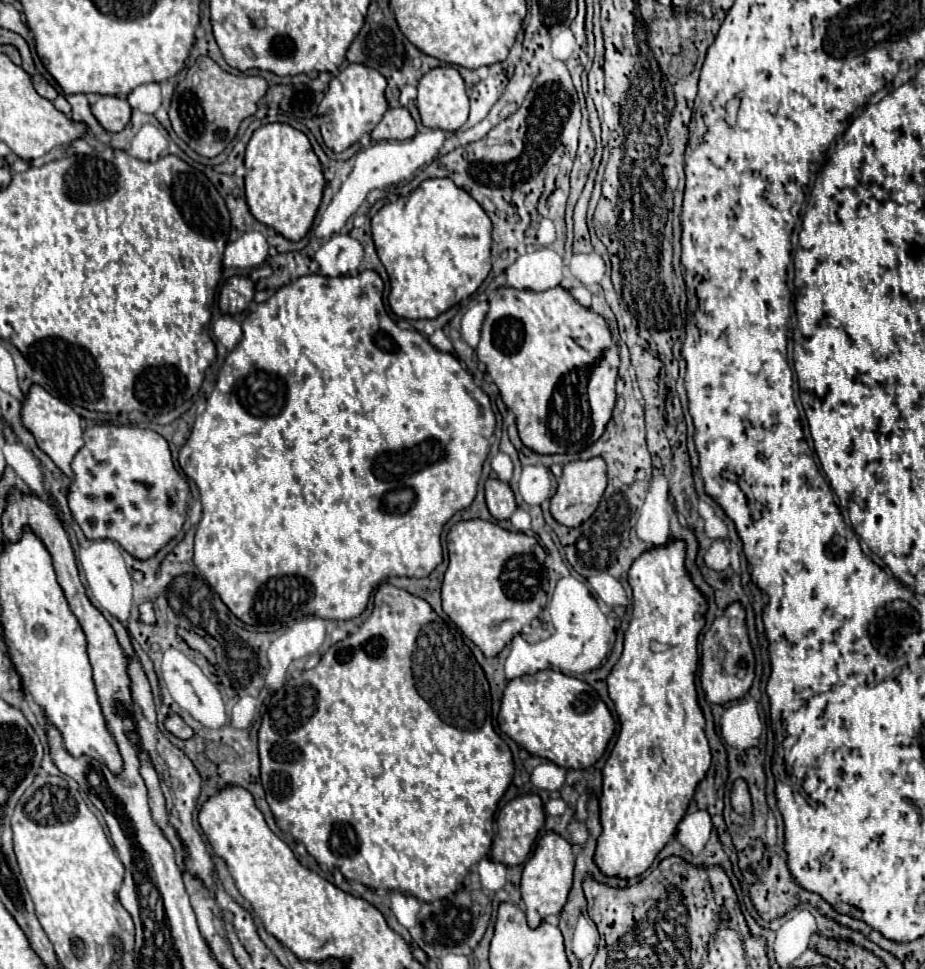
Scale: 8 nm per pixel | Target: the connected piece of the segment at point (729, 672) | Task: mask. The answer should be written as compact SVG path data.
M732 603L714 619L702 641L700 685L708 703L730 703L744 697L754 681L754 653L746 633L746 613L740 603Z

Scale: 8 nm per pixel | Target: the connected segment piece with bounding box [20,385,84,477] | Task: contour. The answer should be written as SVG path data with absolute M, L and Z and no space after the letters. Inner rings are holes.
M32 385L30 391L26 393L22 401L22 425L34 435L36 445L58 465L58 469L66 475L72 477L70 461L78 453L78 449L84 445L82 441L82 425L80 425L80 415L76 415L66 403L60 399L52 397L48 391L44 391L40 385Z

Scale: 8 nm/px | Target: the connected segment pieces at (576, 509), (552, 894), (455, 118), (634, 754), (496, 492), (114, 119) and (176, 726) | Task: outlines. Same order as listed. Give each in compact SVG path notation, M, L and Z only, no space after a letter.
M600 457L588 461L572 461L564 465L562 477L558 479L558 489L550 499L552 517L566 527L578 527L596 511L606 489L606 463Z
M548 831L544 833L532 857L524 865L522 871L522 881L520 881L520 891L522 891L522 901L526 905L526 915L528 915L528 925L538 927L542 919L548 915L558 915L566 903L568 891L572 887L572 869L574 869L574 855L572 855L572 845L558 833Z
M436 67L428 71L418 81L418 97L416 107L420 111L422 123L430 129L442 129L442 131L458 131L466 119L468 119L468 95L466 95L466 83L460 77L460 73L454 67Z
M672 541L664 547L654 547L646 553L642 553L634 565L628 571L628 583L634 591L634 611L632 611L632 621L630 627L624 635L624 651L622 657L618 659L618 663L612 667L612 673L608 675L606 683L608 683L608 693L610 699L614 701L616 707L616 715L620 719L620 733L618 733L618 741L602 769L602 795L600 795L600 823L602 823L602 833L596 841L596 853L594 853L594 863L598 865L598 869L606 875L606 877L620 877L620 879L632 879L642 875L646 869L650 869L650 865L654 863L654 859L658 857L658 853L664 849L664 845L674 837L676 827L680 823L680 819L686 815L688 805L694 797L694 791L698 787L698 783L704 779L706 771L710 769L710 747L708 747L708 739L704 735L704 715L698 707L698 695L696 695L696 685L694 685L694 677L696 677L696 669L698 669L698 633L704 627L704 613L706 613L706 599L700 595L700 591L694 587L688 571L684 569L684 553L686 553L686 545L682 541Z
M500 479L486 481L486 503L488 503L490 515L494 519L510 519L510 515L516 509L514 493L512 493L510 485Z
M104 95L92 105L92 115L98 119L98 123L110 131L118 133L124 129L124 125L130 121L130 105L122 97L110 97Z
M170 715L164 725L166 725L166 729L168 729L172 735L176 735L178 739L190 739L190 737L194 735L192 727L188 727L188 725L182 721L180 715Z

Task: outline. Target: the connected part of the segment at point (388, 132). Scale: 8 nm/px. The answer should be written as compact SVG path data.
M390 107L384 113L382 121L370 133L370 137L374 141L380 141L380 139L404 141L414 135L416 135L416 123L414 123L412 115L408 113L408 109L404 109L404 107L396 107L396 109Z

